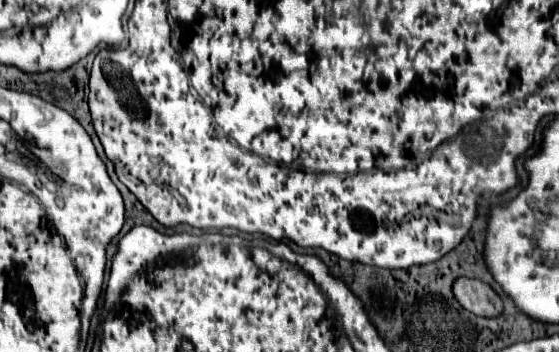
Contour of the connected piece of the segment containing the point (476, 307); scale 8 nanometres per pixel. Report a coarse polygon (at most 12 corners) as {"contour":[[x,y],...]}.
{"contour":[[457,278],[453,294],[465,310],[491,318],[501,298],[479,280]]}

